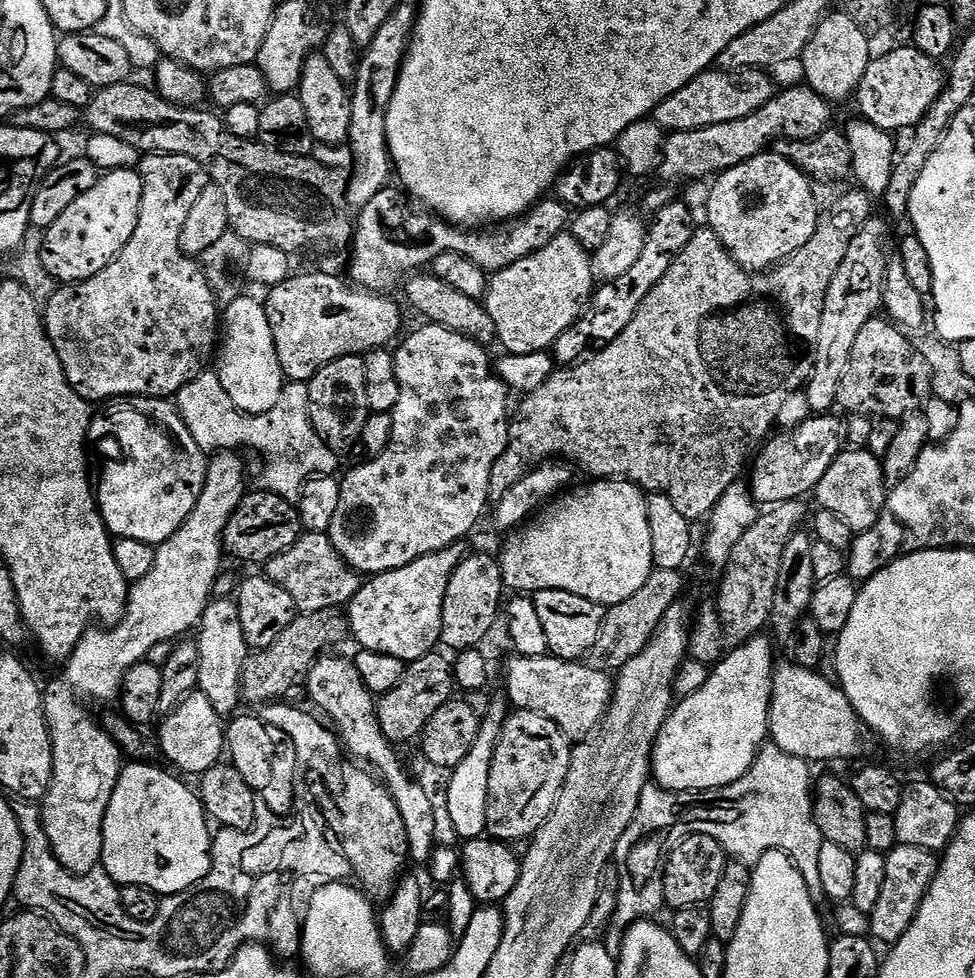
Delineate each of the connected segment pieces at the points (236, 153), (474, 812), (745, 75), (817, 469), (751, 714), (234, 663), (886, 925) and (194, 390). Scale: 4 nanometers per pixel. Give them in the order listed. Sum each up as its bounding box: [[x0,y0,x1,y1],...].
[[86,82,354,254],[448,702,506,841],[654,68,777,133],[750,415,842,506],[652,634,773,792],[195,599,250,718],[870,844,938,946],[174,370,337,501]]

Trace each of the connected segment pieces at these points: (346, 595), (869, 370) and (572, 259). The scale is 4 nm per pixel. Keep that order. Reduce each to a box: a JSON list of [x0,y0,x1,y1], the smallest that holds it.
[[266,532,362,614],[836,318,932,418],[482,234,594,356]]

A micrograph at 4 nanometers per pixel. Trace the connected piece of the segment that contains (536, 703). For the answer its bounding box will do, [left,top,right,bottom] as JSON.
[504,656,614,742]

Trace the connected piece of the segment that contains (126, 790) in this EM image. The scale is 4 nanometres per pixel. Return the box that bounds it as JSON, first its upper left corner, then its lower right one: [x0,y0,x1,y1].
[102,762,213,897]

